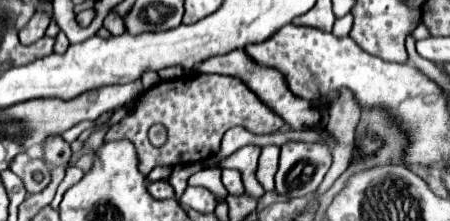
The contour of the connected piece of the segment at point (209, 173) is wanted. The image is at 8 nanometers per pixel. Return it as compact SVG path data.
M203 168L203 170L195 172L195 174L188 179L187 183L189 186L195 186L195 184L205 186L205 188L209 188L215 196L221 196L221 198L227 196L227 190L225 190L225 186L223 186L223 182L221 182L221 170L219 170L219 168Z

